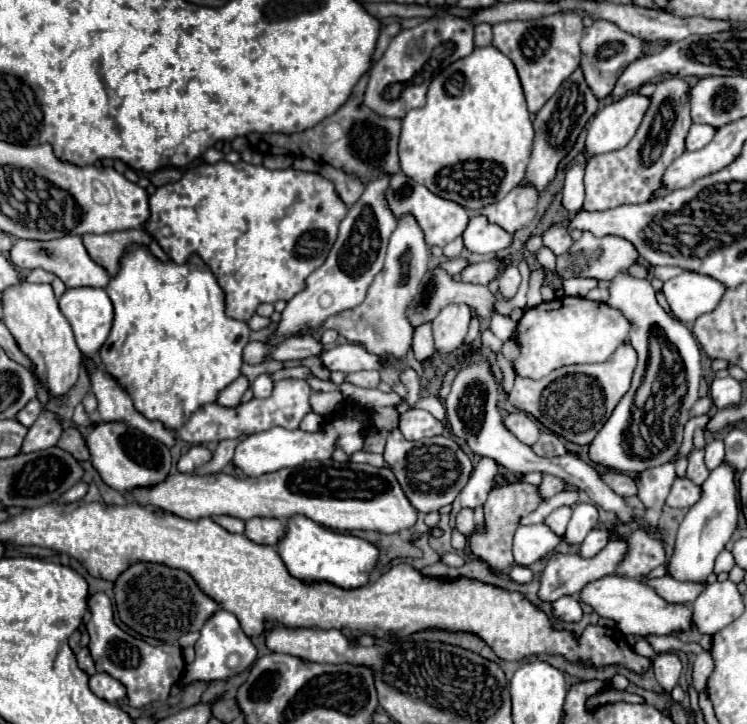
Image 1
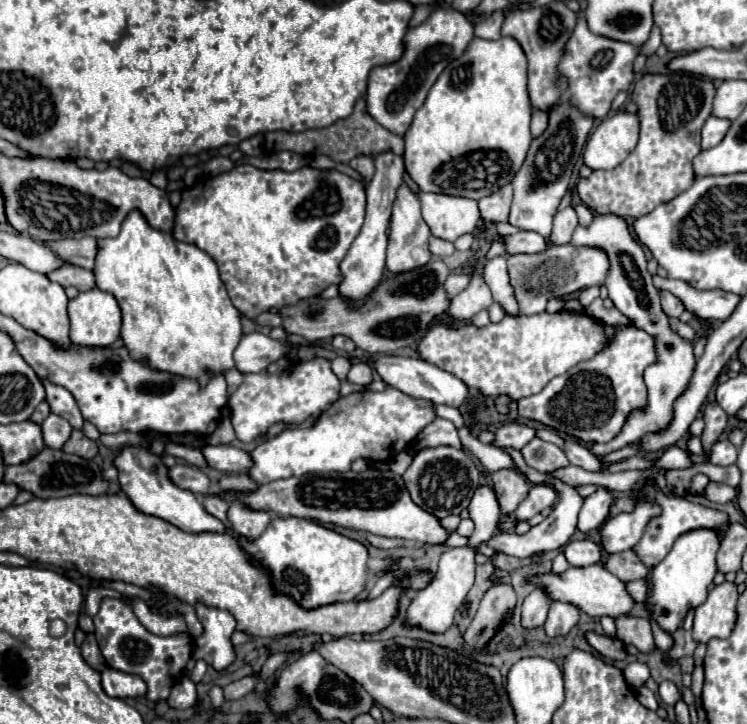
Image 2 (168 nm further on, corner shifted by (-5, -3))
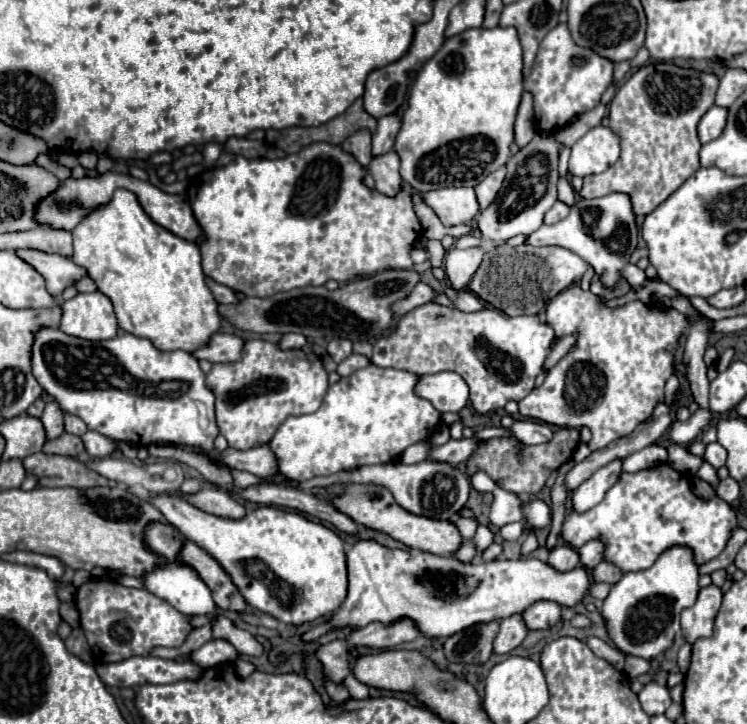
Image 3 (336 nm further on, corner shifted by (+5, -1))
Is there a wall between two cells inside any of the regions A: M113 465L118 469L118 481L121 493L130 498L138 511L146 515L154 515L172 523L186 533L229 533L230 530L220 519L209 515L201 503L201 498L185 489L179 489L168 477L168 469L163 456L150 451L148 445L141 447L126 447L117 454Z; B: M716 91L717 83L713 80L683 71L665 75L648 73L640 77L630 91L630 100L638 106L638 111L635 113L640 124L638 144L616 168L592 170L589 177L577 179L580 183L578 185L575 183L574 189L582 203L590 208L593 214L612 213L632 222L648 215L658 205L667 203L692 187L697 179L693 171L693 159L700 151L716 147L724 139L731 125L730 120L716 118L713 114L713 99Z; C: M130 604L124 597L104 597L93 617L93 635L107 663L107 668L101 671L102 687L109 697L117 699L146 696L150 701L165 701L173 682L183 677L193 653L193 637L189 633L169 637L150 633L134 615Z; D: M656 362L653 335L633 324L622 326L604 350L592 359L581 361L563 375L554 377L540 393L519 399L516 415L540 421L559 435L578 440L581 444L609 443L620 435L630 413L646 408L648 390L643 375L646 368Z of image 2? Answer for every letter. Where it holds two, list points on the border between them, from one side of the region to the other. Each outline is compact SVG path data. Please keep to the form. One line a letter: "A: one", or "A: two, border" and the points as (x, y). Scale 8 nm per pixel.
A: one
B: two, border (712, 113), (701, 126), (700, 145), (703, 149)
C: two, border (107, 666), (138, 674), (146, 683), (146, 695)
D: one

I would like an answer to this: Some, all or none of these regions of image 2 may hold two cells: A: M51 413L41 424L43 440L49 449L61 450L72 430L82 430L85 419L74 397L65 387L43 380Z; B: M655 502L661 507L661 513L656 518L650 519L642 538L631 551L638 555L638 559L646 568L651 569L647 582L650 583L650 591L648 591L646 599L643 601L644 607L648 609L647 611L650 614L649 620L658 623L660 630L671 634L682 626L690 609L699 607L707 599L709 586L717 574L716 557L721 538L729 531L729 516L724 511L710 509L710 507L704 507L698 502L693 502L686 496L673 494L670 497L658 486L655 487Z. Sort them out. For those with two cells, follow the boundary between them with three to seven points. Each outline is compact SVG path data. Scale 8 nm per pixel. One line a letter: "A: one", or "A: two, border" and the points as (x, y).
A: two, border (51, 412), (59, 414), (73, 429)
B: two, border (721, 537), (710, 528), (688, 530), (673, 543), (671, 549), (651, 570)

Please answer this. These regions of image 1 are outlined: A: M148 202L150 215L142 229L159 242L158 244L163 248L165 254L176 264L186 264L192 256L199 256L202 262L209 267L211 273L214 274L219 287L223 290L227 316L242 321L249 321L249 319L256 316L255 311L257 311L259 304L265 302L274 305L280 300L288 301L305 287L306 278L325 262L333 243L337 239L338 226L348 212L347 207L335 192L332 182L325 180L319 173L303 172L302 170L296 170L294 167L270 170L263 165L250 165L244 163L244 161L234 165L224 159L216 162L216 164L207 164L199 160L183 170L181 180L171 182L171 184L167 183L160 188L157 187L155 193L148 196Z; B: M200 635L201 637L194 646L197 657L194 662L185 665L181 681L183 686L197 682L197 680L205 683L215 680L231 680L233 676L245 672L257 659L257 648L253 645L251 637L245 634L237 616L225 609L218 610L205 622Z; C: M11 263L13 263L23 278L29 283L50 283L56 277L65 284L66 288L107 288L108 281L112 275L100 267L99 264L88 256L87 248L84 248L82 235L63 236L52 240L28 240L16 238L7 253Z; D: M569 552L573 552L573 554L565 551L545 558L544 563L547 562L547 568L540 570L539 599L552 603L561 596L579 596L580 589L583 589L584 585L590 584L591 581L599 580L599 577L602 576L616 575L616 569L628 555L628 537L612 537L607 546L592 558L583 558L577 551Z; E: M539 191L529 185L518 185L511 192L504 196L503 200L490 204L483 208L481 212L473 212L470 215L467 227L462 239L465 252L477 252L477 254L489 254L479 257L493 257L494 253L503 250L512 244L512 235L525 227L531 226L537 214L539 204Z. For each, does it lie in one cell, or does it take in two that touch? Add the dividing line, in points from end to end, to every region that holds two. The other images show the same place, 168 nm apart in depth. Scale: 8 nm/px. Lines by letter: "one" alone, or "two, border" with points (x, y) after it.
A: one
B: one
C: two, border (24, 272), (40, 267), (56, 276)
D: one
E: two, border (480, 212), (492, 223), (496, 223), (512, 234)

